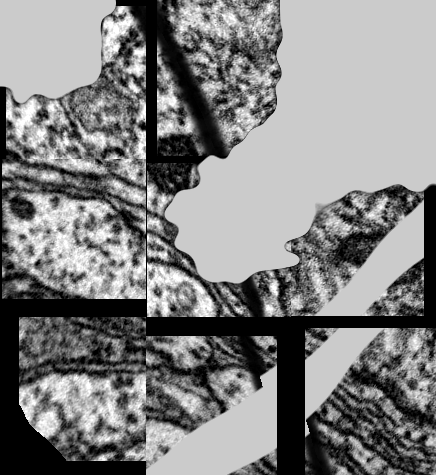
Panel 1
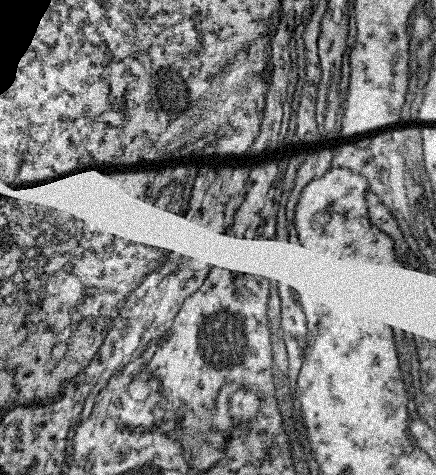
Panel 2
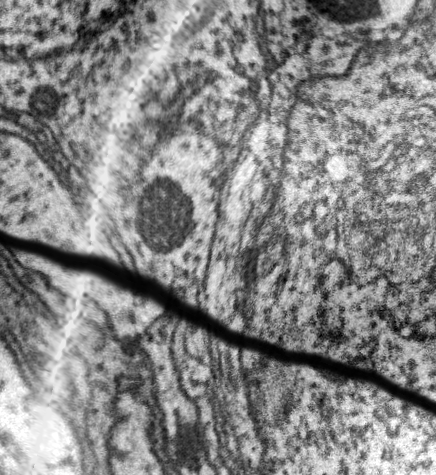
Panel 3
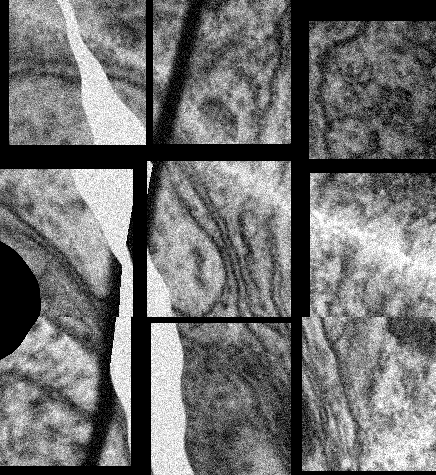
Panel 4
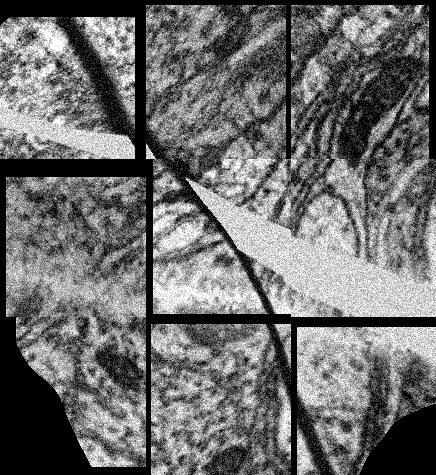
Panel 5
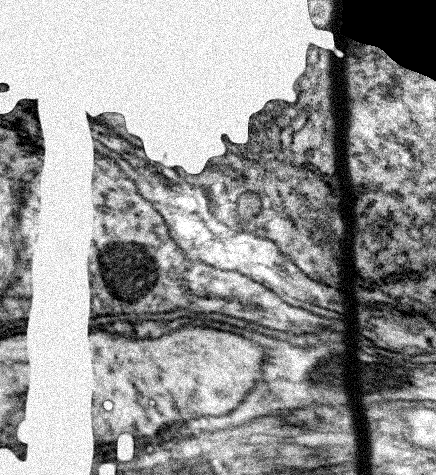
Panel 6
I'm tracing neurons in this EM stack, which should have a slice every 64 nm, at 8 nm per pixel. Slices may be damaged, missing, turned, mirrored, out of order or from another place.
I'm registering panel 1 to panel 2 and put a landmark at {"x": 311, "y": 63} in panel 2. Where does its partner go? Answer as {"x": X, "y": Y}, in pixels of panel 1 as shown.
{"x": 352, "y": 423}

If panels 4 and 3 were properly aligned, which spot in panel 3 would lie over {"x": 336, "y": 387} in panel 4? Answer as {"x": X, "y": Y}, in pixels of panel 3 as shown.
{"x": 245, "y": 410}

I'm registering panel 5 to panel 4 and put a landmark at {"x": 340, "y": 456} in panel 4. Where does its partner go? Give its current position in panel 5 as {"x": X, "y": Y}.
{"x": 385, "y": 29}

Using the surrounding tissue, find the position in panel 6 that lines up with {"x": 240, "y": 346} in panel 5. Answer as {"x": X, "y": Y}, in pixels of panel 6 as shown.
{"x": 101, "y": 292}

